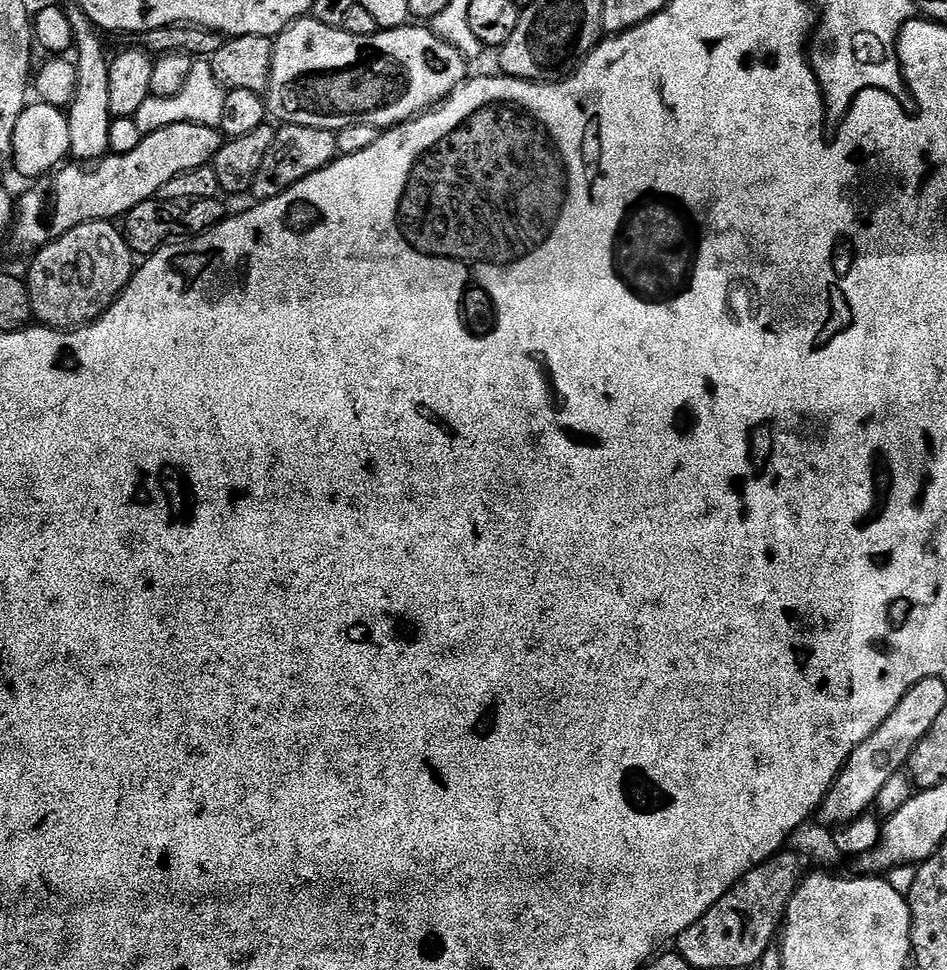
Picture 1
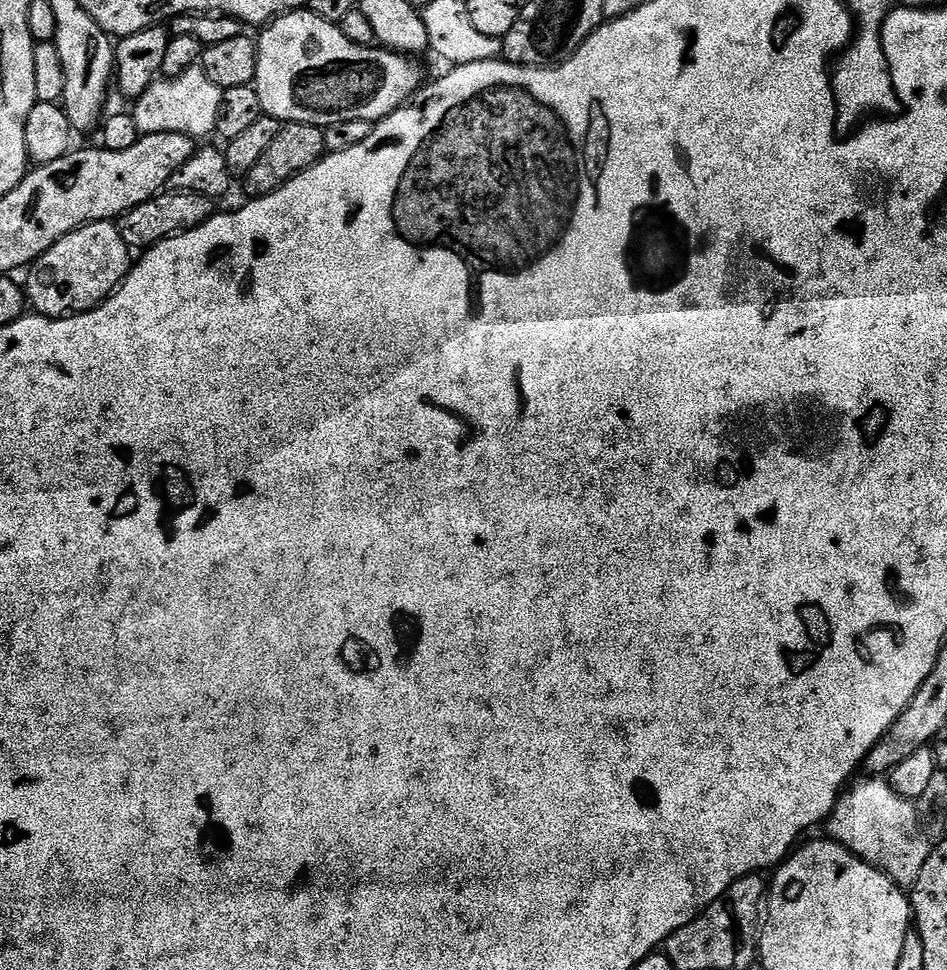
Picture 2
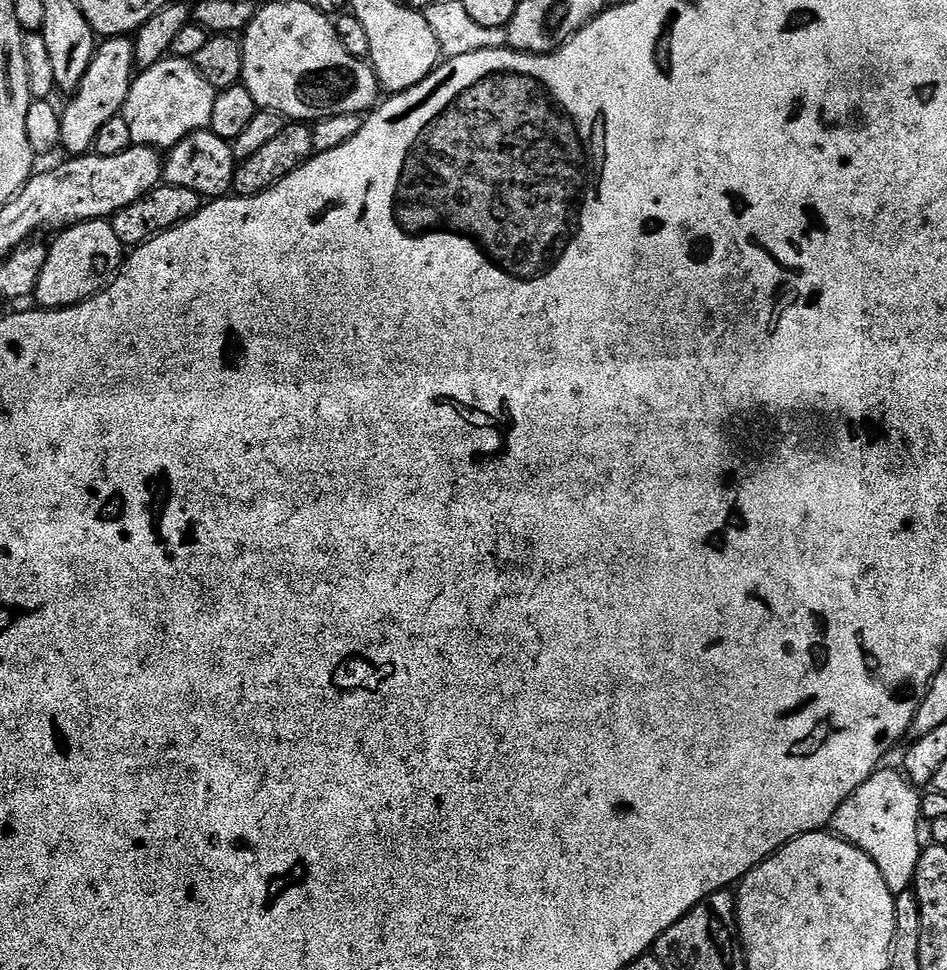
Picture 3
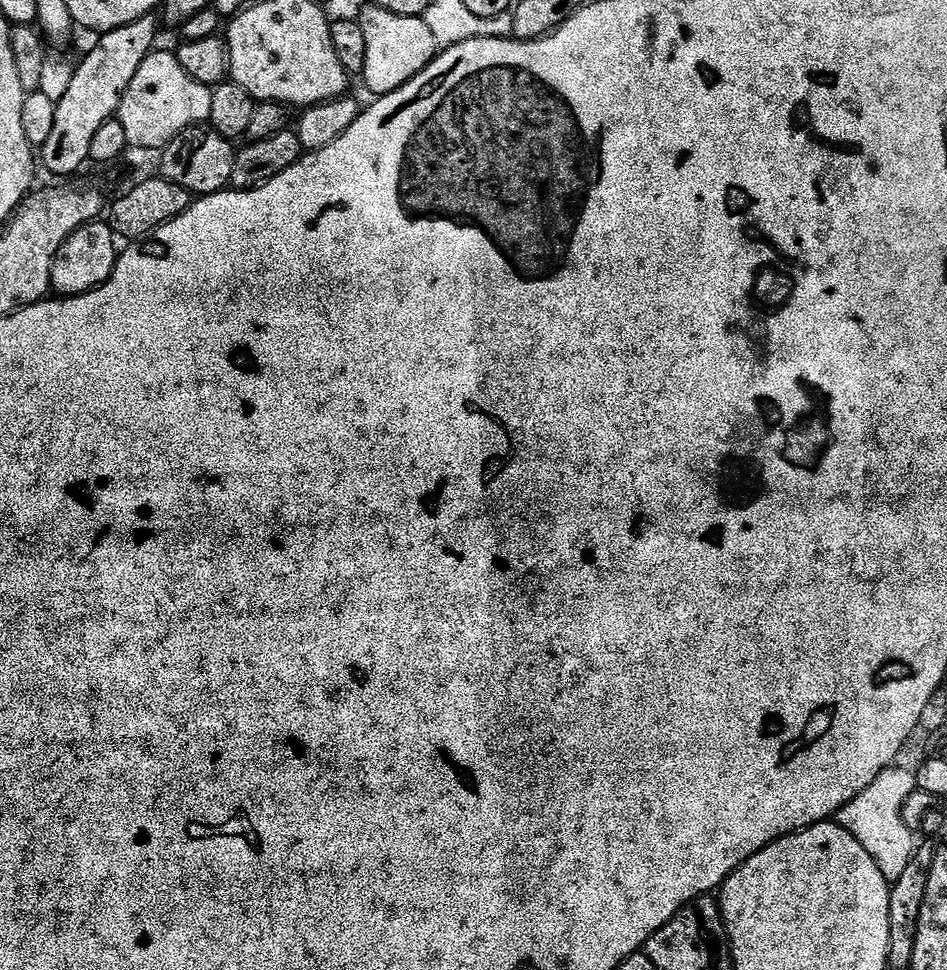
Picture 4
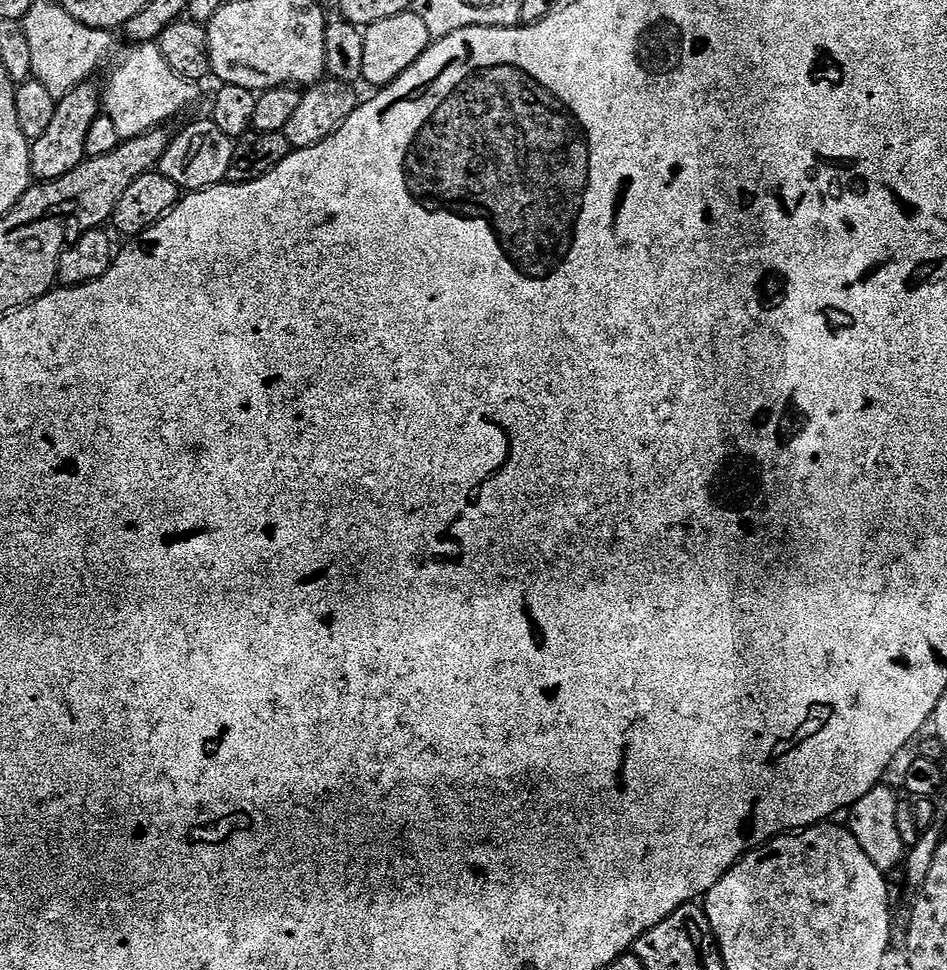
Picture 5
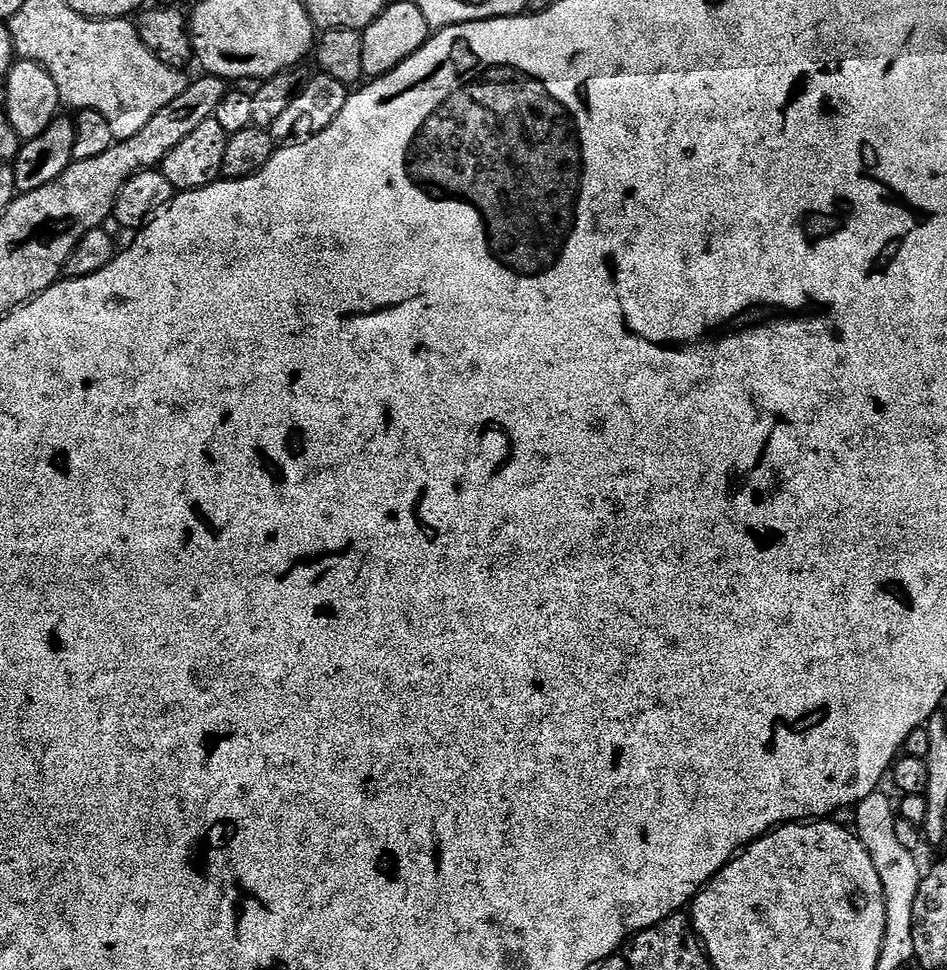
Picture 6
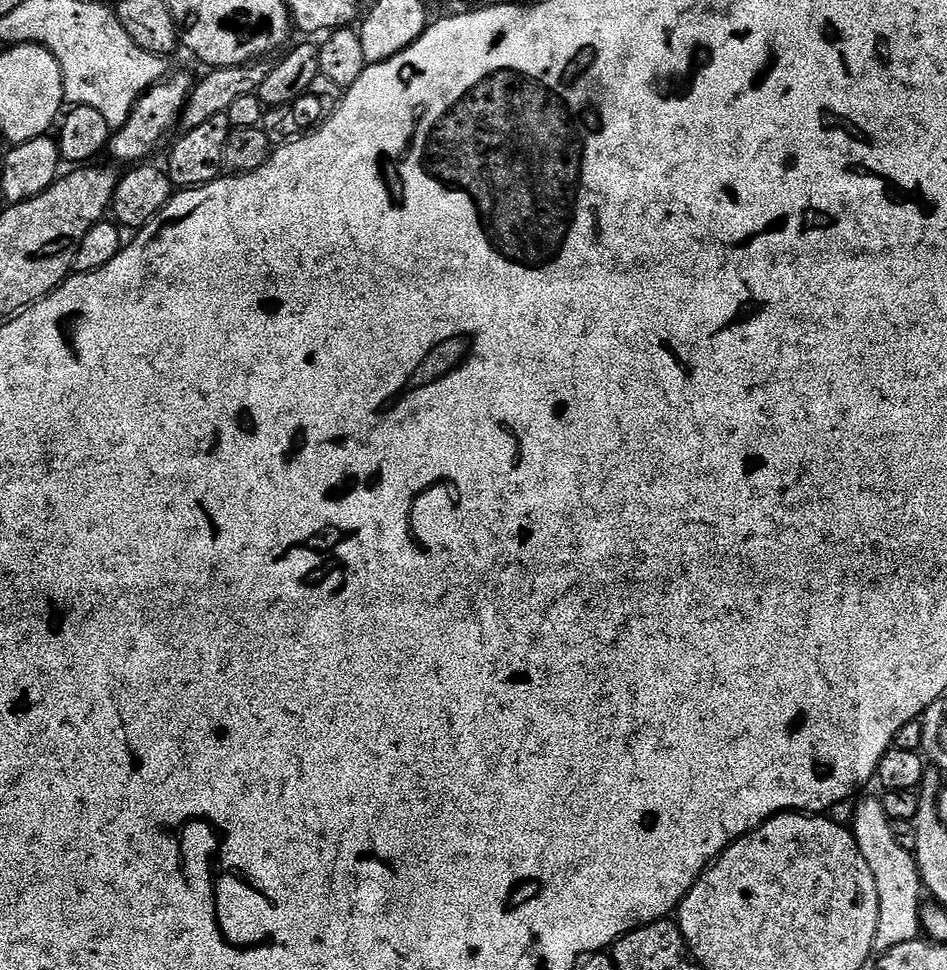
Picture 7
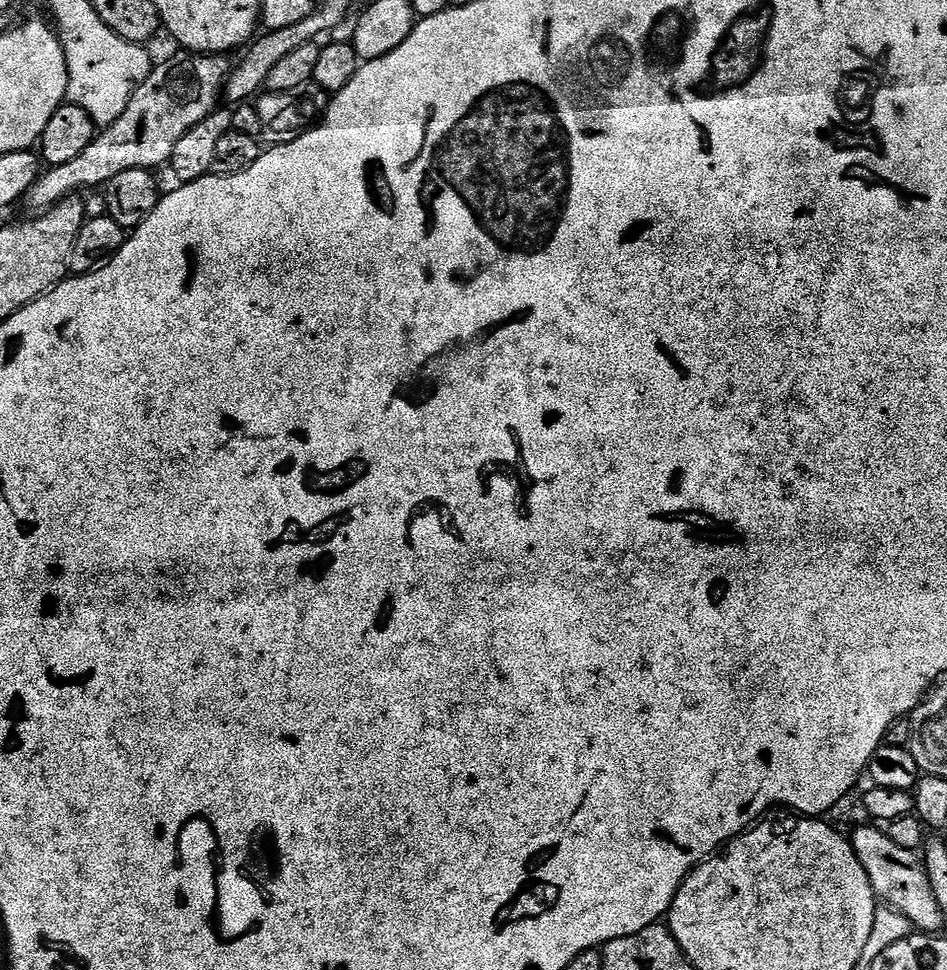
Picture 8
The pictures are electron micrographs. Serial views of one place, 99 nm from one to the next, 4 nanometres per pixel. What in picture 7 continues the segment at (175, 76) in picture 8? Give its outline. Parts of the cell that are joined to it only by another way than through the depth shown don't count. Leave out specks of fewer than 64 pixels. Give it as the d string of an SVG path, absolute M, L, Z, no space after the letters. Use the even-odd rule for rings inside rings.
M176 72L164 77L159 84L156 84L145 92L132 108L128 121L123 128L115 129L111 133L107 151L123 166L136 166L147 161L148 156L168 136L168 131L177 127L180 115L184 113L184 107L192 94L194 76L188 72Z

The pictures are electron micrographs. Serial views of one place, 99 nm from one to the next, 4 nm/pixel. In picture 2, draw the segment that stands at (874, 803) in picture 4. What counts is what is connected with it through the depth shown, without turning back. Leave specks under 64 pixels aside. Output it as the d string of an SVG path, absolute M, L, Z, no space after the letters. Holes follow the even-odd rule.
M867 779L841 795L824 823L825 835L887 873L902 890L910 890L929 857L931 843L920 832L915 803L900 797L885 779Z

